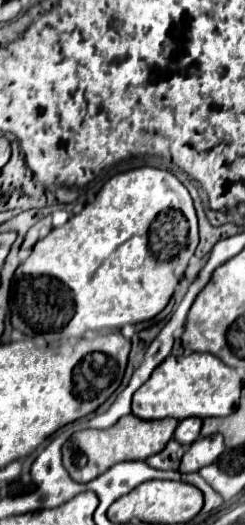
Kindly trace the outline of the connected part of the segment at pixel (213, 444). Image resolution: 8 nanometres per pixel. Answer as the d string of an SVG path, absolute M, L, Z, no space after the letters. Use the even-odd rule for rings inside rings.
M210 435L210 437L196 439L196 443L192 443L182 457L180 473L200 471L204 465L214 463L222 451L224 451L222 435Z

